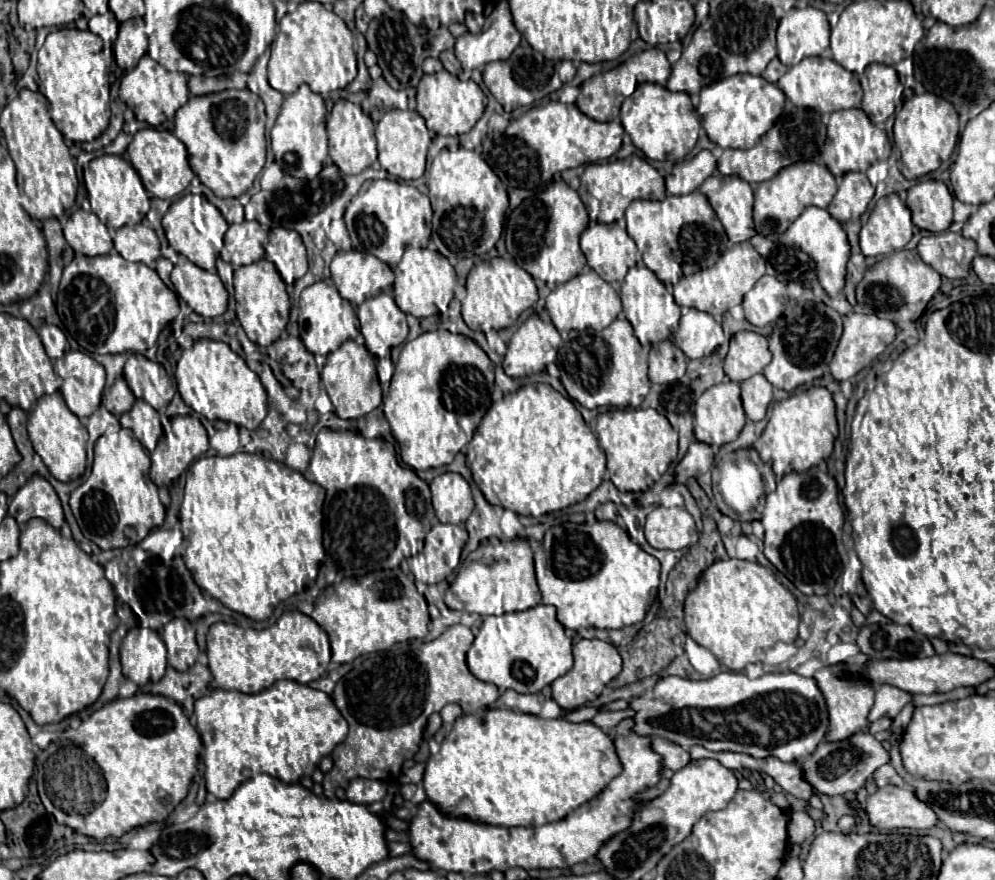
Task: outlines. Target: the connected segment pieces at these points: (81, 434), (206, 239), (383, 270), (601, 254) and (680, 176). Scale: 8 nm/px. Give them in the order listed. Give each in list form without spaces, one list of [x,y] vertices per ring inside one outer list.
[[[59,392],[45,394],[37,400],[33,412],[29,414],[27,422],[29,440],[35,448],[35,452],[41,456],[43,464],[49,468],[51,476],[55,476],[61,482],[77,480],[83,476],[87,460],[85,460],[85,444],[87,444],[87,430],[79,422],[79,418],[65,406],[65,400]]]
[[[185,194],[183,198],[175,200],[165,218],[163,218],[163,228],[169,240],[169,246],[183,254],[185,258],[189,258],[193,264],[201,266],[203,270],[213,272],[215,270],[215,262],[219,258],[219,252],[224,247],[224,235],[229,228],[229,224],[225,222],[225,218],[221,216],[221,212],[209,204],[205,198],[201,196],[193,196],[193,194]]]
[[[357,250],[337,252],[331,262],[331,278],[339,294],[359,306],[369,296],[389,292],[393,286],[393,270],[373,254]]]
[[[593,224],[581,234],[587,264],[605,282],[623,282],[627,270],[641,260],[633,238],[619,224]]]
[[[701,150],[687,162],[675,164],[671,174],[665,176],[669,194],[691,194],[695,192],[705,178],[709,178],[717,168],[717,160],[709,150]]]

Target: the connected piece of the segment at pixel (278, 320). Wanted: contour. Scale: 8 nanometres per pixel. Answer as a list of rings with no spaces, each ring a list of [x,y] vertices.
[[[259,260],[235,270],[235,302],[237,318],[251,342],[255,342],[257,346],[269,346],[283,334],[289,320],[291,304],[285,282],[281,282],[281,276],[269,260]]]

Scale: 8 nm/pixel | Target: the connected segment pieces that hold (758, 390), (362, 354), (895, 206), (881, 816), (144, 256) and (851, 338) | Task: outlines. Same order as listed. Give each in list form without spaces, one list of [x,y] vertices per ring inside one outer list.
[[[755,374],[753,378],[741,382],[741,398],[743,398],[743,408],[747,418],[763,420],[773,400],[773,386],[763,374]]]
[[[347,340],[327,356],[321,380],[339,418],[361,418],[381,404],[381,385],[375,372],[375,362],[377,360],[365,350],[365,346],[359,346],[355,340]]]
[[[897,194],[877,200],[869,220],[859,234],[859,246],[863,256],[885,256],[905,248],[911,240],[913,222],[909,208]]]
[[[885,786],[869,796],[867,806],[869,822],[881,830],[893,828],[935,828],[941,820],[935,812],[917,798],[913,788]]]
[[[145,224],[119,228],[115,232],[113,244],[115,244],[115,250],[129,262],[141,262],[141,264],[153,266],[155,260],[161,256],[159,238]]]
[[[849,314],[845,322],[845,330],[841,336],[841,342],[837,346],[837,354],[833,356],[833,362],[829,364],[831,374],[835,380],[849,380],[859,370],[863,370],[873,358],[877,358],[893,340],[895,340],[895,324],[883,318],[877,318],[875,314]]]

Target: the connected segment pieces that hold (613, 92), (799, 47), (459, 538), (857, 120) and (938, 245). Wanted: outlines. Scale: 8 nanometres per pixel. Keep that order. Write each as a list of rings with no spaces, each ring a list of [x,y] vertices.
[[[649,48],[641,54],[625,60],[614,69],[585,80],[579,88],[581,92],[579,92],[575,104],[585,116],[589,116],[597,122],[609,122],[609,120],[619,116],[623,101],[633,94],[637,85],[641,82],[653,82],[653,84],[665,86],[669,74],[671,74],[671,64],[669,64],[665,52],[659,50],[659,48]]]
[[[793,8],[777,28],[777,58],[785,66],[795,66],[803,58],[821,56],[829,48],[829,22],[817,8]]]
[[[435,524],[425,538],[425,560],[427,560],[427,584],[443,582],[461,562],[461,550],[467,542],[463,526]]]
[[[861,108],[837,110],[831,114],[831,120],[827,124],[827,140],[821,156],[825,166],[835,178],[841,178],[847,172],[867,172],[867,168],[873,162],[887,160],[889,154],[891,154],[891,142],[887,134],[881,128],[873,126]]]
[[[941,232],[919,240],[917,252],[921,260],[933,266],[945,278],[967,278],[971,262],[977,254],[975,242],[955,232]]]

